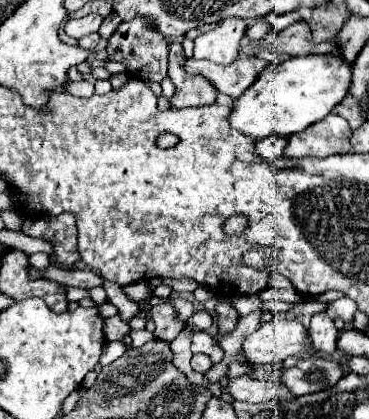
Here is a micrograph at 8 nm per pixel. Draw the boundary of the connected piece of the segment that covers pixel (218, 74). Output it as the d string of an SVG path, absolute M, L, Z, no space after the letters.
M259 57L235 59L231 65L219 65L219 63L197 61L197 59L187 59L185 63L185 69L189 73L205 75L221 93L229 95L231 99L241 97L247 91L247 87L255 83L263 67L265 61Z

